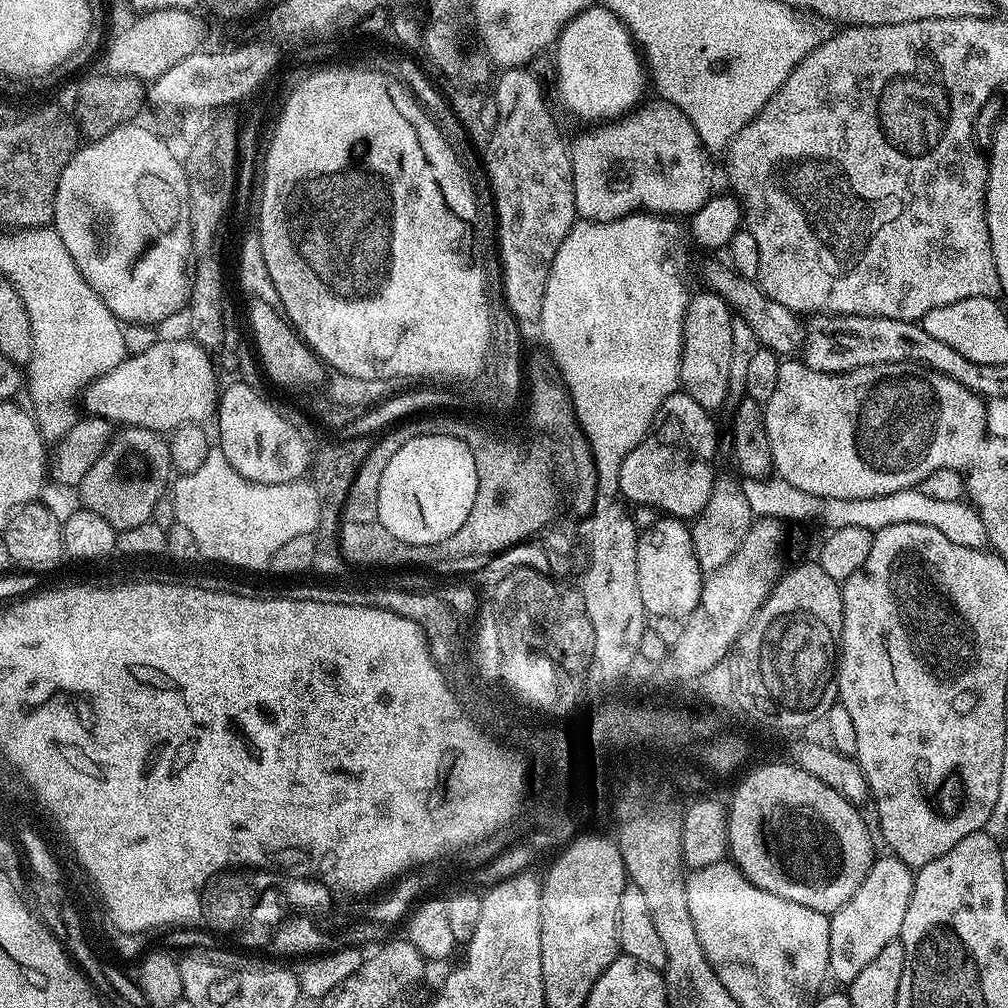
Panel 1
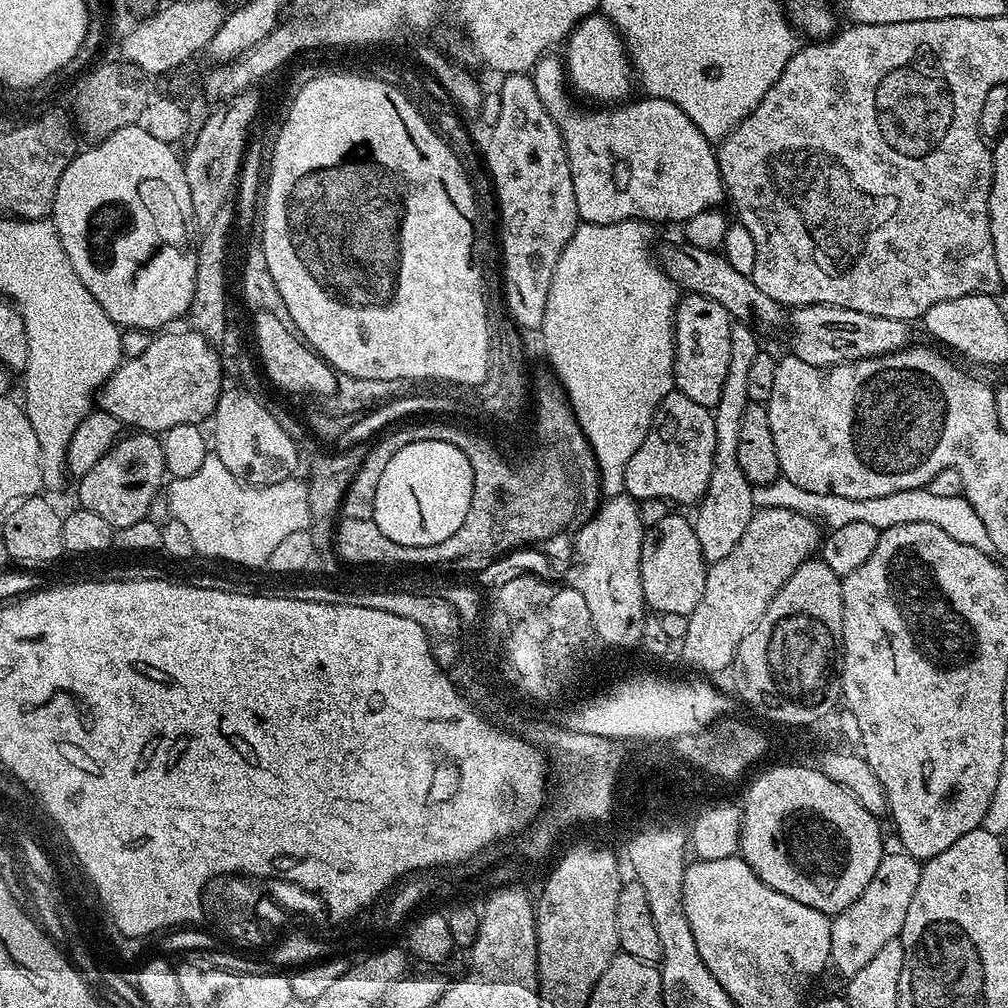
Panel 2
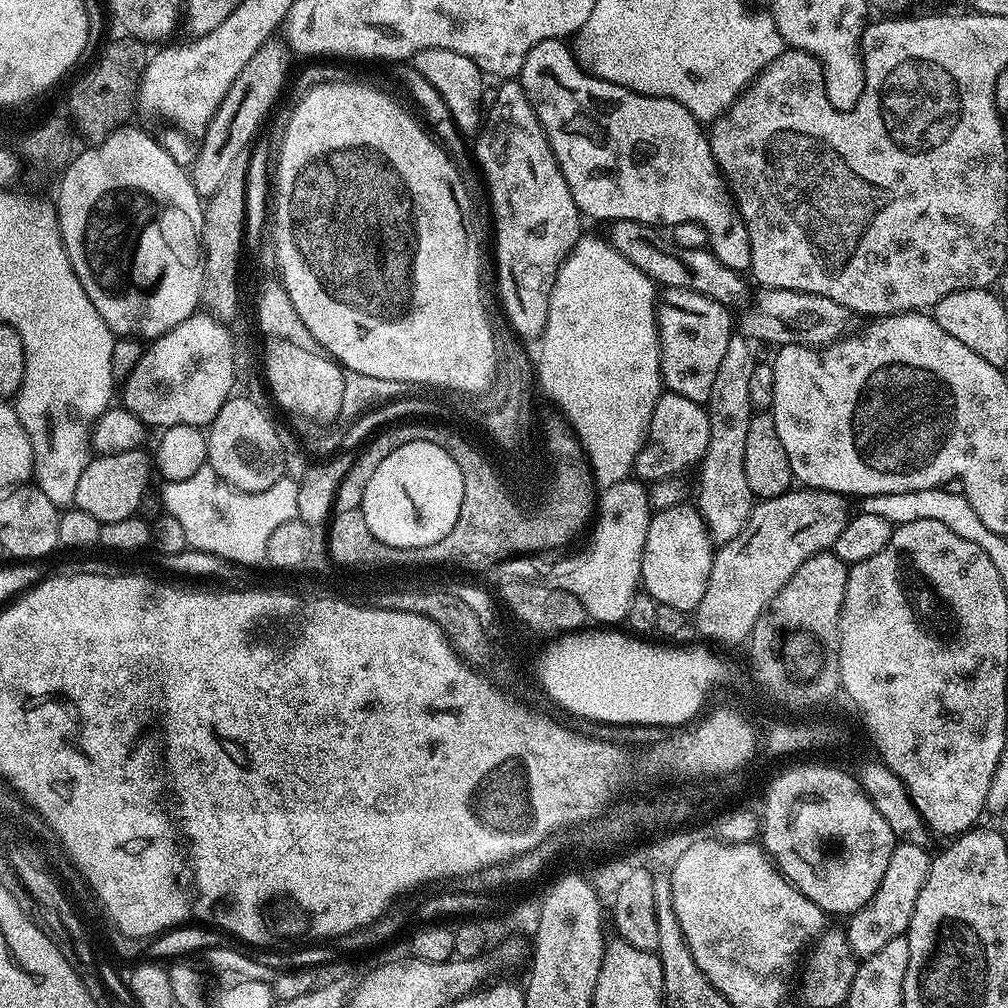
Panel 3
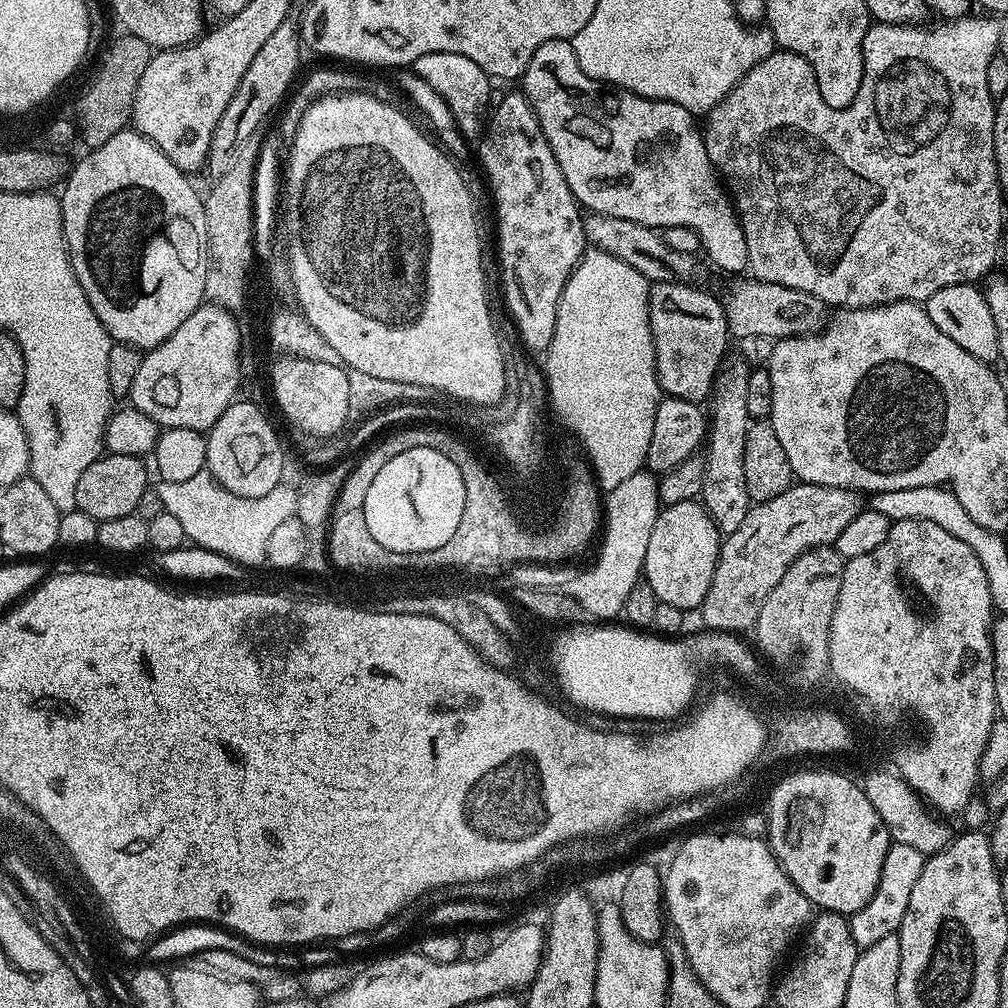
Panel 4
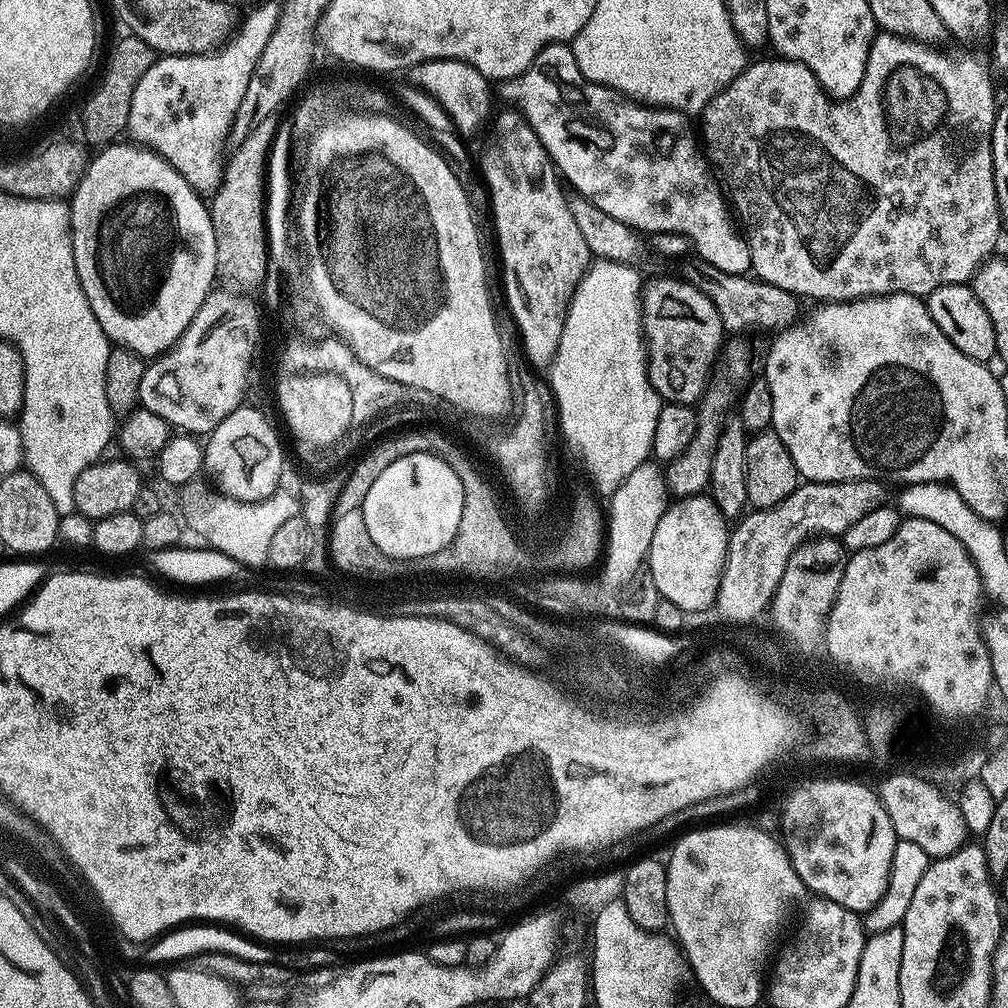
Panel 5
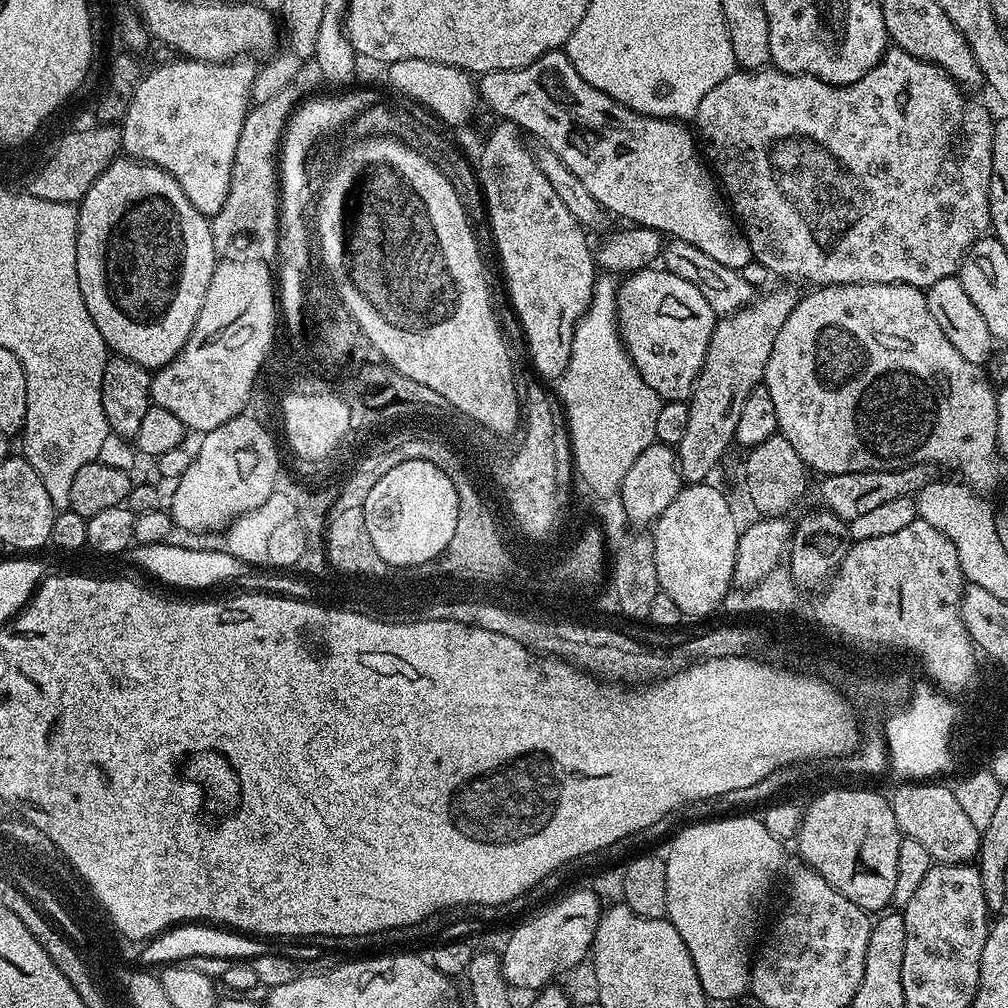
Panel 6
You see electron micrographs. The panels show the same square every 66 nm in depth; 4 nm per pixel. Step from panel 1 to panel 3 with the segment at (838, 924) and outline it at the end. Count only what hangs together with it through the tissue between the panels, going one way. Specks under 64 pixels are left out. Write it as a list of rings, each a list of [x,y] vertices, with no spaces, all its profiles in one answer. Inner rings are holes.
[[[916,842],[897,843],[890,854],[890,862],[886,862],[886,874],[882,874],[882,882],[872,901],[847,917],[848,951],[853,957],[873,956],[886,946],[886,942],[907,933],[914,914],[914,902],[918,902],[918,890],[922,890],[922,882],[926,882],[930,863],[930,852],[920,846]]]

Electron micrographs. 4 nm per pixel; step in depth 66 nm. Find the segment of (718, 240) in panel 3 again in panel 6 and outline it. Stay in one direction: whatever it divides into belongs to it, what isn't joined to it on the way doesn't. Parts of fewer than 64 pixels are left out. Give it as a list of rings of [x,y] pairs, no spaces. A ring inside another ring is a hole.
[[[564,50],[547,52],[525,68],[500,68],[497,72],[483,73],[478,80],[478,91],[484,108],[486,106],[490,111],[497,112],[501,121],[515,124],[527,135],[529,132],[537,136],[535,139],[539,143],[554,150],[554,154],[558,154],[558,158],[570,166],[578,182],[582,182],[582,186],[586,186],[588,193],[600,203],[601,208],[611,215],[613,212],[624,220],[632,220],[628,222],[633,225],[655,228],[661,234],[690,242],[698,246],[702,254],[710,254],[714,262],[722,262],[722,266],[744,270],[747,264],[753,263],[747,239],[738,234],[733,217],[722,203],[717,181],[702,159],[693,133],[689,129],[688,133],[683,123],[643,116],[602,94],[602,90],[590,86],[590,82],[586,82],[586,78],[574,70]]]

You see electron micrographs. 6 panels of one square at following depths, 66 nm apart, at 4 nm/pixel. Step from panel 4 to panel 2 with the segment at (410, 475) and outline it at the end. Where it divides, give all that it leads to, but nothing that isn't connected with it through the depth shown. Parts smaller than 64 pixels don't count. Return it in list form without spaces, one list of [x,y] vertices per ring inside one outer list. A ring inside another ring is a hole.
[[[419,440],[410,442],[386,462],[386,470],[382,470],[382,478],[378,478],[378,490],[374,494],[374,522],[378,522],[378,530],[390,538],[390,542],[398,542],[402,546],[430,546],[438,542],[446,542],[450,534],[466,522],[466,514],[472,501],[472,467],[470,458],[463,450],[450,442],[441,440]]]

